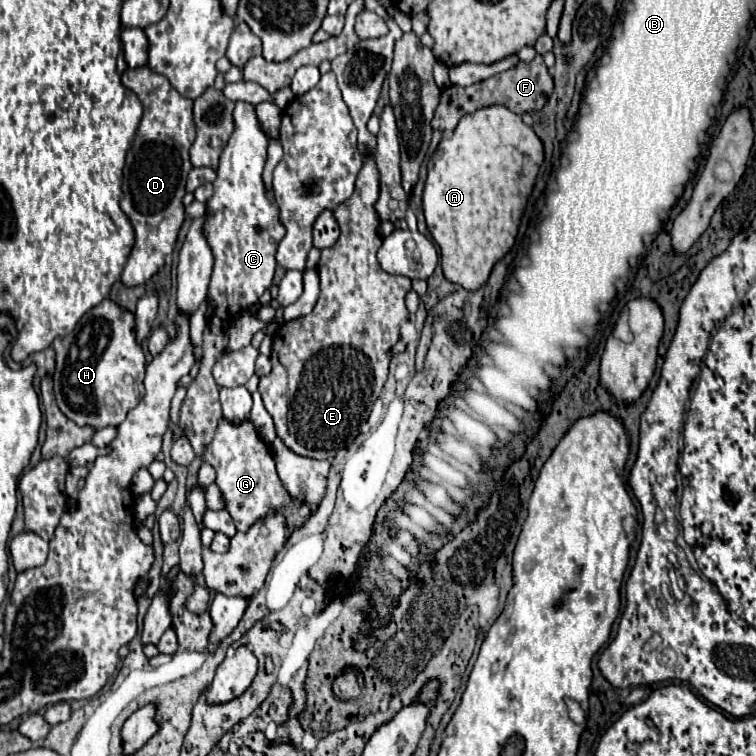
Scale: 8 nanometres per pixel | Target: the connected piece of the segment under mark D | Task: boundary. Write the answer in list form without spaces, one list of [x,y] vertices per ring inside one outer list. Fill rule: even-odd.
[[[150,67],[126,69],[122,73],[122,83],[138,95],[144,107],[142,121],[126,157],[122,183],[124,197],[120,201],[120,207],[128,215],[136,233],[136,243],[122,273],[122,281],[132,287],[146,283],[164,265],[164,255],[172,253],[176,245],[178,231],[184,221],[184,185],[192,169],[188,151],[194,143],[196,131],[192,119],[192,99],[182,97],[164,75],[152,71]]]

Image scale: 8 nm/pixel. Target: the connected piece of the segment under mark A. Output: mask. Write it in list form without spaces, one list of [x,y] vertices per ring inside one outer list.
[[[492,105],[468,113],[460,119],[452,137],[442,139],[428,161],[428,179],[424,187],[424,217],[432,239],[440,247],[444,277],[464,289],[480,289],[496,265],[514,245],[524,207],[534,189],[538,167],[544,161],[544,143],[524,125],[522,117],[504,105]]]

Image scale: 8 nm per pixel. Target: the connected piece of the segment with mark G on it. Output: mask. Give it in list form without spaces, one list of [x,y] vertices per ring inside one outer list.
[[[220,419],[212,443],[204,447],[202,459],[214,467],[216,485],[224,495],[226,511],[232,515],[238,531],[248,531],[256,519],[264,519],[264,515],[272,515],[272,511],[280,511],[280,515],[284,515],[288,529],[302,527],[312,515],[312,509],[306,503],[284,491],[284,483],[280,483],[280,477],[276,475],[270,447],[260,439],[252,421],[232,425],[226,419]]]

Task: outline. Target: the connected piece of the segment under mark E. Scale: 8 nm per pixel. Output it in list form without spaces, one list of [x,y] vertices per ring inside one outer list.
[[[368,151],[366,157],[364,157],[364,167],[360,169],[360,175],[358,175],[358,179],[356,179],[356,189],[354,189],[352,197],[346,199],[344,203],[340,203],[340,207],[336,207],[336,211],[334,211],[336,221],[338,221],[338,225],[340,225],[340,237],[338,237],[338,241],[336,241],[332,247],[322,249],[322,257],[320,257],[318,267],[316,267],[316,269],[318,269],[318,275],[320,275],[320,297],[318,297],[318,303],[316,303],[316,307],[312,309],[312,313],[308,313],[308,315],[304,315],[304,317],[298,317],[298,319],[294,319],[294,321],[286,321],[286,323],[282,323],[282,325],[276,329],[276,333],[272,335],[273,349],[270,355],[272,368],[268,375],[262,375],[262,377],[260,377],[260,387],[258,387],[258,391],[260,391],[260,395],[262,395],[262,401],[264,401],[264,407],[266,407],[266,411],[268,411],[268,413],[272,415],[272,419],[274,419],[278,437],[280,437],[294,453],[304,455],[304,457],[312,457],[312,459],[332,459],[332,457],[342,449],[344,443],[348,443],[348,441],[352,441],[354,437],[358,437],[360,425],[370,417],[372,403],[380,397],[382,387],[384,387],[384,383],[386,383],[386,379],[388,379],[388,367],[390,367],[390,359],[392,359],[392,353],[390,353],[390,351],[392,351],[392,347],[400,341],[400,323],[406,321],[408,315],[410,315],[408,309],[406,309],[406,303],[404,303],[406,293],[412,291],[410,279],[408,279],[408,277],[400,277],[400,275],[388,275],[388,273],[380,267],[380,263],[378,263],[378,259],[376,259],[376,253],[378,253],[380,243],[382,243],[382,237],[380,237],[380,233],[378,233],[380,219],[378,219],[378,215],[376,215],[376,209],[374,209],[376,199],[378,199],[378,195],[380,195],[380,173],[376,171],[376,161],[372,159],[372,155],[374,155],[374,153]]]

